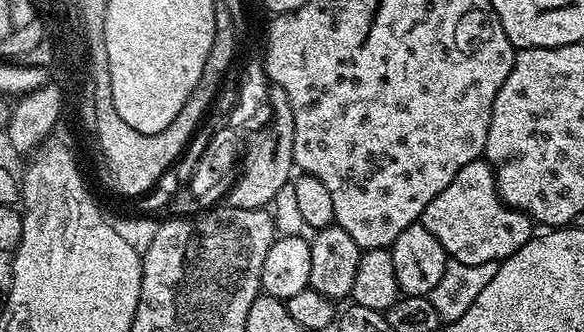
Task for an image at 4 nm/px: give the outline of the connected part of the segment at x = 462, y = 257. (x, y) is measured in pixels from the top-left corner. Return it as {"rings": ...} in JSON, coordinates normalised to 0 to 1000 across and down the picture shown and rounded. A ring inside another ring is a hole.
{"rings":[[[830,482],[795,494],[795,506],[774,530],[774,554],[767,554],[767,566],[741,596],[733,627],[726,627],[719,678],[733,687],[747,723],[753,723],[753,747],[760,747],[765,780],[788,795],[861,789],[877,771],[877,759],[897,747],[918,693],[916,672],[904,648],[860,605],[846,512]]]}

